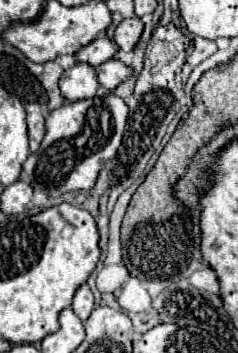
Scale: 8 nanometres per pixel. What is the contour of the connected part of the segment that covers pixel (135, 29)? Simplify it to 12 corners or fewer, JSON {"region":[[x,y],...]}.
{"region":[[139,17],[123,19],[113,41],[133,51],[143,31]]}

